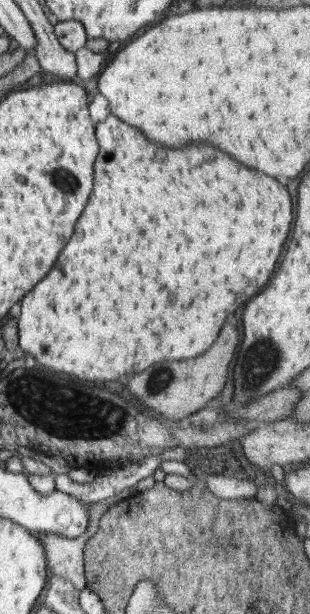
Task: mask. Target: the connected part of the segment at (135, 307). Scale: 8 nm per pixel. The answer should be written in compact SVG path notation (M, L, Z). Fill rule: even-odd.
M111 114L106 120L95 125L95 134L99 154L94 162L94 177L96 177L94 191L90 195L90 201L82 217L76 223L72 239L62 249L52 271L20 300L22 315L18 319L18 329L20 329L20 347L28 351L30 355L34 355L34 359L40 365L46 365L50 369L70 373L88 381L112 381L122 375L140 373L158 361L166 361L166 359L172 361L172 359L202 355L218 337L226 317L232 311L236 311L242 303L246 303L252 295L256 295L256 291L262 285L266 285L266 281L270 279L278 263L282 245L288 237L294 215L292 215L292 197L284 187L278 185L278 181L240 167L226 153L216 155L216 159L214 157L202 159L202 151L198 147L186 147L180 151L162 149L162 145L148 141L142 135L142 131L126 125L124 121L120 121L118 117ZM172 155L174 155L174 165L166 167L168 157Z

